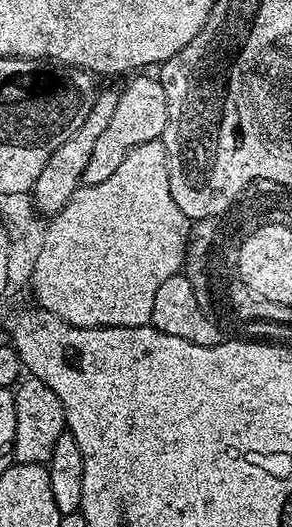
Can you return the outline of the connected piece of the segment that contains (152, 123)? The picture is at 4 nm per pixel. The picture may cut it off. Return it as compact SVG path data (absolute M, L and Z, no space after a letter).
M140 73L127 80L128 88L120 91L118 109L114 109L114 118L106 125L106 130L98 137L94 145L94 153L90 153L90 161L82 180L83 186L98 185L111 177L118 165L126 161L126 157L138 145L146 145L146 141L160 139L166 129L166 93L162 89L159 78Z

